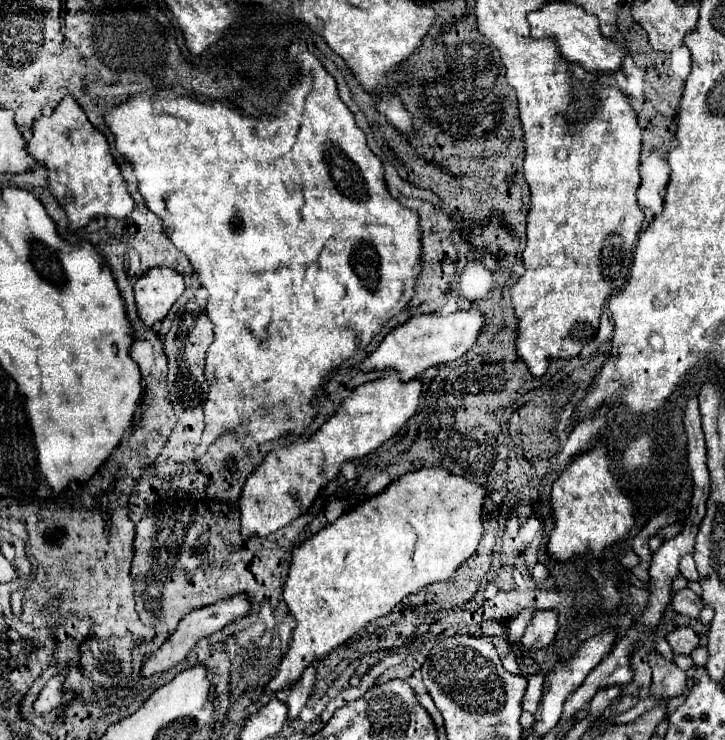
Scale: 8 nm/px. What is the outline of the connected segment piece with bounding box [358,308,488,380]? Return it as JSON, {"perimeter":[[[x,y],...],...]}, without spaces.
{"perimeter":[[[478,308],[470,310],[458,310],[454,314],[442,316],[436,312],[430,314],[416,314],[406,324],[390,330],[384,340],[380,342],[378,350],[370,354],[358,368],[360,370],[386,370],[394,368],[400,372],[404,380],[410,380],[414,376],[420,376],[426,368],[442,366],[452,360],[462,358],[474,344],[478,334],[488,324],[486,316]]]}

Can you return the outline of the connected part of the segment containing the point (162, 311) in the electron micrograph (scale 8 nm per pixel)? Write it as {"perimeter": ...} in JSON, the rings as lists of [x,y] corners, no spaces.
{"perimeter":[[[152,268],[144,274],[136,286],[136,306],[140,320],[146,326],[152,326],[158,320],[164,320],[172,304],[182,296],[186,290],[184,276],[172,268]]]}

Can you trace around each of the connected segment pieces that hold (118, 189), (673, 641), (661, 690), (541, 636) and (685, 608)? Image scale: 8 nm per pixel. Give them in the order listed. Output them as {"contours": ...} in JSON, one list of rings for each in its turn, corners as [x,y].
{"contours":[[[[64,96],[60,100],[58,108],[50,116],[42,116],[40,120],[36,120],[32,124],[32,138],[26,144],[26,152],[48,168],[48,184],[50,184],[50,190],[56,196],[56,200],[60,202],[60,206],[66,210],[72,230],[86,226],[96,216],[126,218],[132,212],[134,200],[132,200],[132,196],[128,192],[126,180],[120,174],[120,166],[116,164],[114,156],[110,154],[108,140],[106,140],[106,136],[100,130],[96,130],[90,124],[90,120],[86,118],[84,110],[76,104],[74,96]]],[[[680,626],[680,628],[676,628],[674,632],[670,632],[670,634],[666,636],[666,640],[670,642],[674,654],[684,654],[684,656],[690,656],[690,652],[692,652],[694,648],[698,648],[698,642],[700,642],[698,634],[696,634],[690,626]]],[[[650,654],[650,668],[652,668],[650,696],[676,698],[684,694],[688,678],[686,672],[680,670],[674,662],[668,662],[660,654]]],[[[536,612],[528,622],[524,636],[520,640],[522,648],[544,648],[554,640],[556,626],[556,612]]],[[[684,588],[684,590],[678,590],[672,598],[672,608],[682,614],[682,616],[688,616],[688,618],[698,618],[700,616],[700,610],[704,608],[702,600],[690,590],[690,588]]]]}

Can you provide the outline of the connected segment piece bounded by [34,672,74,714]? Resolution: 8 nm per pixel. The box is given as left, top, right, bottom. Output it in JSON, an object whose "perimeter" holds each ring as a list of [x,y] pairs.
{"perimeter":[[[62,672],[62,674],[50,678],[48,684],[42,688],[38,700],[34,702],[34,710],[36,710],[38,714],[46,714],[46,712],[50,712],[52,708],[56,708],[56,706],[60,706],[60,704],[72,700],[72,696],[74,696],[72,692],[66,692],[66,694],[62,692],[64,676],[66,676],[66,674]]]}

